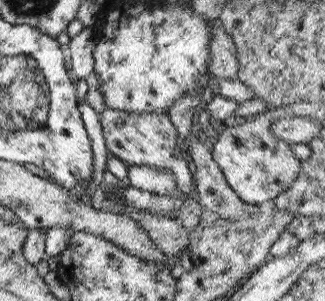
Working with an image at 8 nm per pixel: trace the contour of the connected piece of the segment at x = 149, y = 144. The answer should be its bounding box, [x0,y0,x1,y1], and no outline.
[98,109,194,198]

